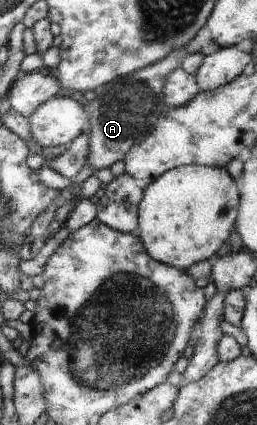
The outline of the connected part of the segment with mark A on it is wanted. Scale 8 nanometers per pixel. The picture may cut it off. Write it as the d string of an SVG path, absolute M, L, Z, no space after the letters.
M206 26L187 46L173 52L165 60L148 66L131 76L114 80L111 84L98 88L96 97L90 101L90 132L89 132L89 156L88 171L103 170L113 166L119 160L124 161L131 148L137 144L143 144L149 134L153 134L153 128L161 116L165 116L170 106L163 98L163 86L167 82L167 76L183 66L187 54L201 53L205 56L215 54L221 50L221 46L213 39L212 32Z

